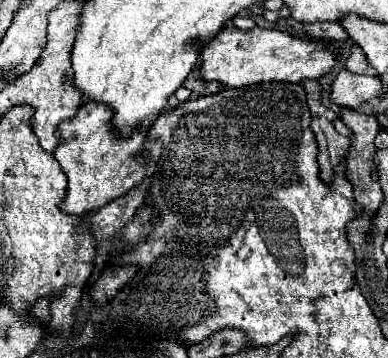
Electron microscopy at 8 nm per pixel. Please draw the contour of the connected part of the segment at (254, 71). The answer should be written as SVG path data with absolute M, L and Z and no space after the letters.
M223 28L209 44L201 48L201 74L205 80L215 80L225 84L227 88L243 88L259 82L303 82L303 80L319 80L339 60L339 48L329 46L325 42L295 38L281 30L237 30Z

